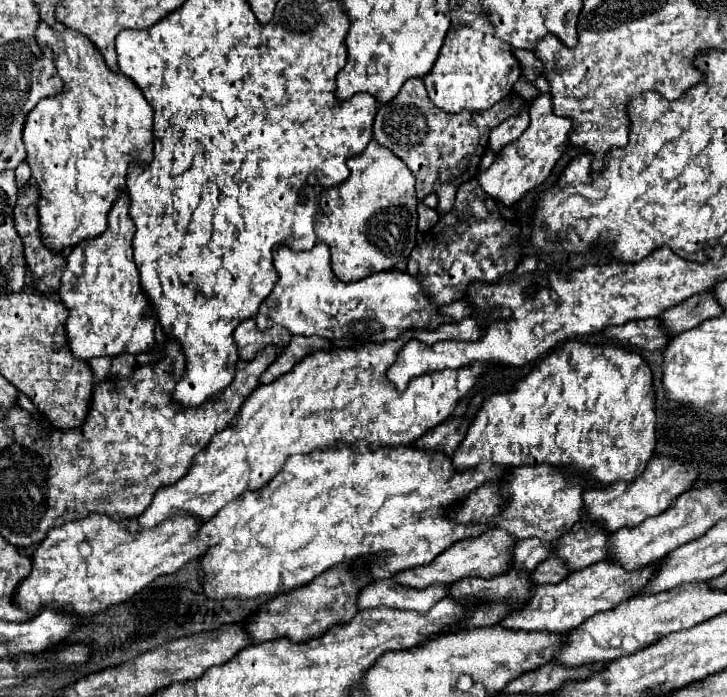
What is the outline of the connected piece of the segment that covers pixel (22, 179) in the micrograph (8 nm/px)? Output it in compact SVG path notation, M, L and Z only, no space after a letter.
M24 161L24 163L20 163L18 167L15 169L15 178L17 180L18 188L20 187L26 187L28 185L30 179L31 179L31 170L27 163L27 161Z

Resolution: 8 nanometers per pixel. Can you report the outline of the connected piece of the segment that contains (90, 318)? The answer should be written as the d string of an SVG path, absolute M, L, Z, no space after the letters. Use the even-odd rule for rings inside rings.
M120 191L116 203L108 213L108 229L94 237L80 241L68 255L68 265L62 275L60 301L70 309L66 333L70 349L78 359L92 359L102 355L144 353L154 345L154 309L142 293L140 275L132 259L134 223L128 213L128 191Z

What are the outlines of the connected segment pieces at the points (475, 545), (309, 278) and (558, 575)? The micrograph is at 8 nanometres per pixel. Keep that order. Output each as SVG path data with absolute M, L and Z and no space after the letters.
M488 529L484 531L480 537L476 539L468 539L468 541L460 541L452 547L448 547L444 553L440 553L436 557L436 561L416 567L416 569L406 569L404 573L396 573L394 579L406 587L414 587L414 589L426 589L428 585L434 583L456 583L468 577L494 577L494 575L504 575L508 571L508 563L510 563L510 549L514 545L514 537L510 537L506 531L502 529Z
M316 243L312 251L277 246L273 250L273 264L278 271L278 283L256 315L256 327L260 331L280 323L292 335L318 335L324 339L350 337L364 343L384 343L400 337L404 331L434 329L438 321L438 307L428 301L420 283L408 273L390 269L356 283L342 283L332 273L330 249L324 243Z
M550 557L548 561L542 561L532 573L530 581L534 585L544 585L544 583L560 583L568 575L566 565L558 557Z

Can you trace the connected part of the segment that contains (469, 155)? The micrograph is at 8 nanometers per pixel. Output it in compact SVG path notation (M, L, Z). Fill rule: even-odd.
M410 77L392 101L382 103L378 107L374 119L374 139L380 145L388 147L394 155L398 155L414 173L416 193L420 199L418 231L422 233L436 225L440 213L448 213L448 209L452 209L456 189L462 183L474 179L478 173L480 159L486 153L488 143L472 123L472 115L472 112L467 110L452 114L436 109L424 89L424 79L418 77ZM428 193L438 195L436 209L428 209L422 203Z

